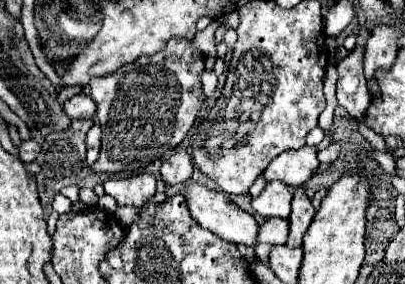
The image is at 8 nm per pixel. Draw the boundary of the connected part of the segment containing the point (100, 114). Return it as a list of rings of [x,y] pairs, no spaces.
[[[173,37],[159,53],[147,59],[137,59],[137,63],[123,65],[109,77],[91,81],[87,85],[87,93],[97,103],[97,119],[103,135],[101,135],[99,159],[89,169],[93,173],[133,173],[149,165],[151,161],[159,159],[159,155],[163,155],[165,151],[175,149],[185,139],[205,101],[201,93],[203,71],[205,71],[205,55],[197,47],[191,47],[189,39]]]

